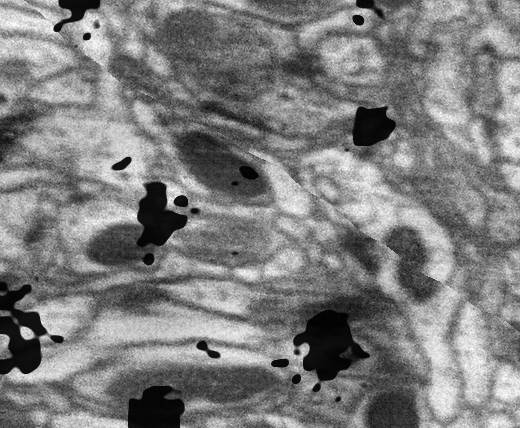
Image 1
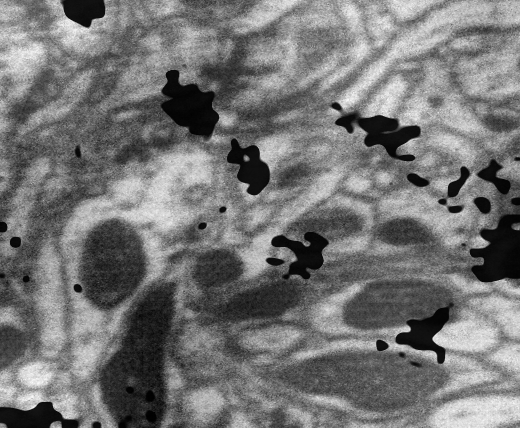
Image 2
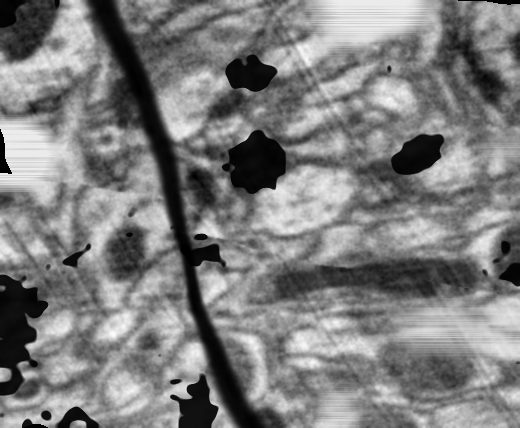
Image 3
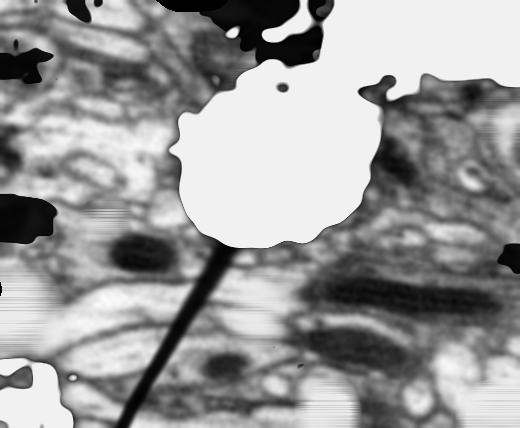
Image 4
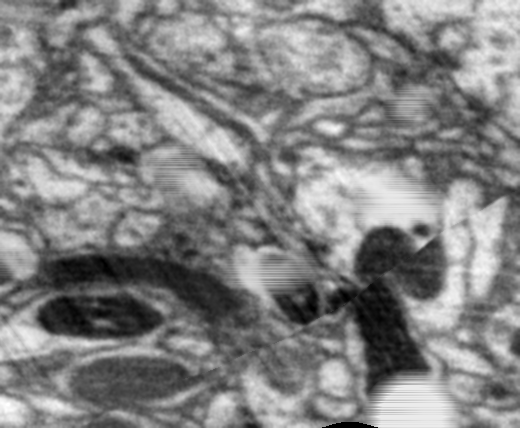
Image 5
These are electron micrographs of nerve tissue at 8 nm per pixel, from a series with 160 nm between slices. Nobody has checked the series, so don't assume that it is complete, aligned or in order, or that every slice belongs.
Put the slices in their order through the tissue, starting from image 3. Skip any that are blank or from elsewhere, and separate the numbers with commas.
3, 5, 2, 1, 4

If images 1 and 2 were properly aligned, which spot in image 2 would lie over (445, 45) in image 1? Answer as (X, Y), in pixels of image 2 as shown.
(66, 52)

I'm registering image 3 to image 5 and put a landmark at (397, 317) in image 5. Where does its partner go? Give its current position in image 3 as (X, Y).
(136, 313)

